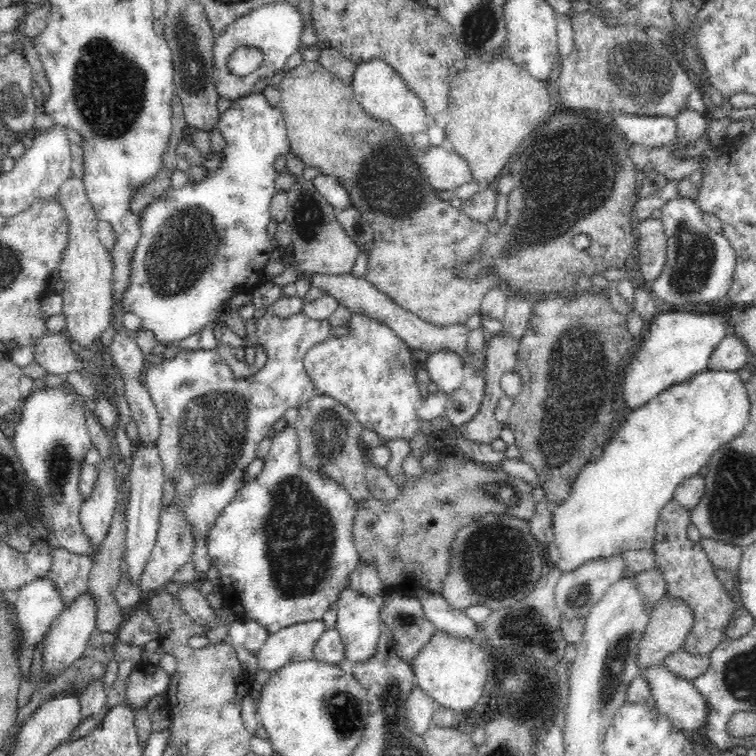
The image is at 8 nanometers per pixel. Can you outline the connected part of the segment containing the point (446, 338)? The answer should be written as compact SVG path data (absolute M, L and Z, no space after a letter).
M302 271L298 272L298 277L309 275L312 277L312 288L320 288L326 295L332 297L339 303L350 310L366 315L367 318L375 319L377 322L383 323L390 327L401 339L408 343L412 349L423 350L428 354L434 354L438 350L450 350L456 353L463 362L467 373L471 374L486 374L486 354L483 351L470 355L468 353L468 346L466 345L468 330L464 325L452 326L433 326L431 323L420 319L416 314L411 314L397 306L384 291L377 290L370 282L363 278L356 278L352 273L334 276L334 275L320 275L308 274Z

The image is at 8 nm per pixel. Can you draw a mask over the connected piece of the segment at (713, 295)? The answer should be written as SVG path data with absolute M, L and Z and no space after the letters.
M678 197L669 200L661 208L661 218L665 236L667 237L667 262L660 277L652 284L649 289L661 304L712 304L720 302L732 287L732 282L737 266L736 251L732 249L728 238L722 234L716 234L708 230L708 225L704 223L703 212L697 207L696 201Z

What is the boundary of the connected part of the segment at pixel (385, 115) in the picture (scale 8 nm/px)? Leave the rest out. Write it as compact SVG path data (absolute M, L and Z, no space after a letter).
M374 58L358 64L353 77L351 87L354 98L370 117L378 121L387 121L400 135L413 136L420 132L427 132L431 121L421 98L408 88L402 77L390 65L379 58Z

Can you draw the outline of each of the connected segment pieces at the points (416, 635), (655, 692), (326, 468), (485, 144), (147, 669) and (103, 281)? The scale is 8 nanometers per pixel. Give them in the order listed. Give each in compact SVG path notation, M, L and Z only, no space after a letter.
M392 591L380 600L380 616L389 628L395 649L404 662L412 661L430 642L437 628L426 618L420 600Z
M661 663L648 667L642 674L648 679L650 698L654 701L655 708L668 718L672 726L691 735L707 725L709 714L707 698L704 698L704 695L696 689L692 681L676 676Z
M316 394L298 409L295 427L299 438L299 457L306 468L336 481L356 501L369 497L371 492L365 475L367 451L360 440L363 428L347 406L335 398Z
M502 51L497 53L497 57L494 57L493 61L480 63L475 70L464 69L451 78L451 89L448 97L448 108L446 110L446 120L448 121L446 138L454 144L454 153L469 163L470 176L473 177L473 180L481 187L491 187L497 178L507 170L507 163L515 157L516 148L522 144L522 141L528 137L528 134L530 134L532 130L536 130L536 126L538 126L538 124L541 123L540 120L548 114L548 110L550 110L550 96L546 89L546 82L529 76Z
M145 662L129 672L126 680L125 703L134 710L146 707L148 700L168 690L170 675L158 664Z
M72 176L66 180L58 194L55 195L67 210L67 219L70 223L69 244L60 260L59 278L64 285L62 293L64 304L63 313L65 328L71 340L78 342L82 348L92 348L100 334L112 325L115 318L115 288L113 287L114 262L111 252L100 243L97 232L98 219L93 204L87 197L87 192L80 177Z

